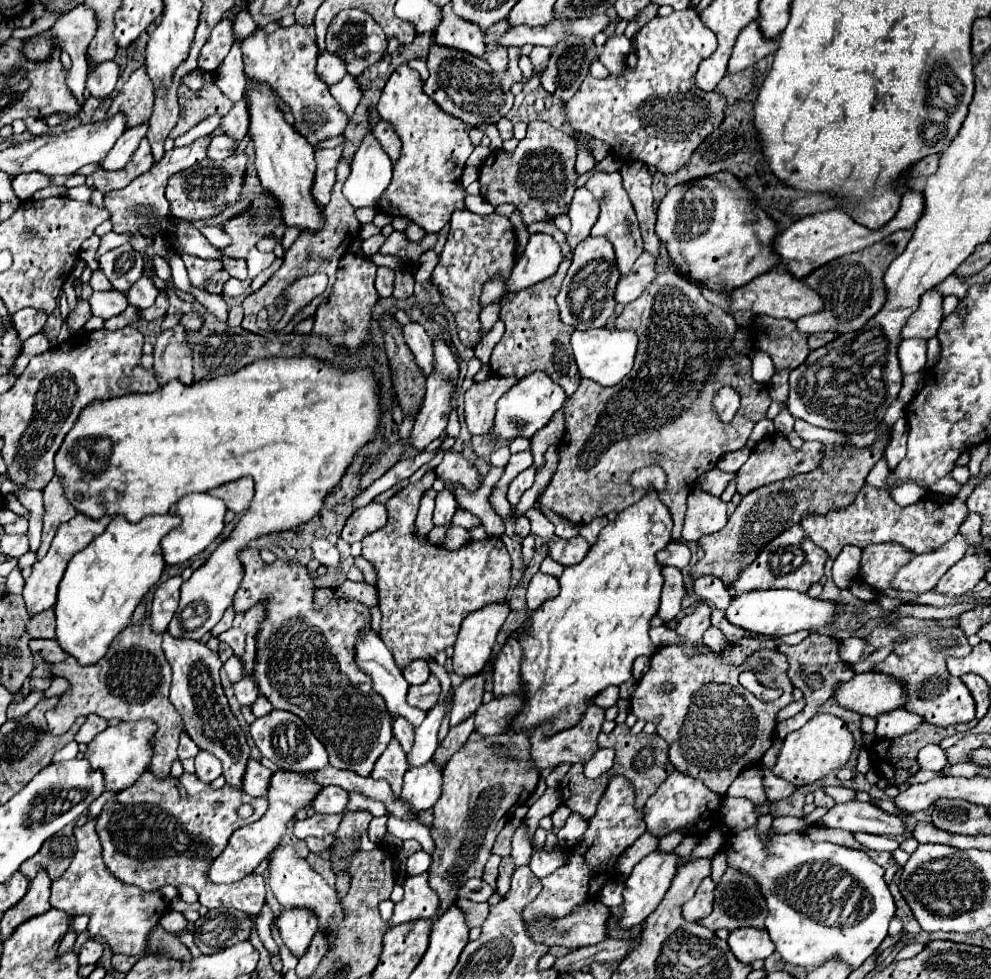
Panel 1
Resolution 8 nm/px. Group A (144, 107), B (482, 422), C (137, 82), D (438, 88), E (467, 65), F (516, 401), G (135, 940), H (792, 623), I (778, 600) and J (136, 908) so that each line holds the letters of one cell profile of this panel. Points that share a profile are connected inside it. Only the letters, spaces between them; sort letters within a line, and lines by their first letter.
A C
B
D E
F
G J
H I

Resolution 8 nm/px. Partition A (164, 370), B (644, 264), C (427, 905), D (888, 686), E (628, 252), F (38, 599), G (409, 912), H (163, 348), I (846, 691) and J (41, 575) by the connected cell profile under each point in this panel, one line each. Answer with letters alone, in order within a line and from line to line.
A H
B
C G
D I
E
F J

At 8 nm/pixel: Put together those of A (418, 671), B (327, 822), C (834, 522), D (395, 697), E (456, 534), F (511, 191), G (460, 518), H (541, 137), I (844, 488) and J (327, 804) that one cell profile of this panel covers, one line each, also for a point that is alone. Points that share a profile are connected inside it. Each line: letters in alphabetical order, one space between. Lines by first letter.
A
B
C
D
E
F H
G
I
J

